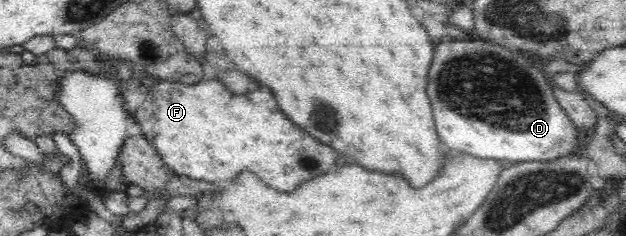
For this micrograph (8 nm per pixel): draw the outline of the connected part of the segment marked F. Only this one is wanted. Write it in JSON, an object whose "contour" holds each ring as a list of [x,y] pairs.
{"contour":[[[202,79],[193,85],[159,80],[150,87],[143,104],[137,108],[135,120],[141,134],[154,145],[166,165],[176,175],[188,176],[194,180],[204,179],[217,184],[220,180],[234,182],[240,172],[252,168],[252,174],[256,174],[262,182],[276,188],[278,192],[290,194],[302,182],[308,182],[310,178],[334,170],[338,158],[334,148],[318,142],[302,128],[294,126],[294,122],[290,122],[282,114],[282,110],[278,110],[276,98],[268,88],[256,90],[246,96],[236,96],[230,90],[226,90],[218,79]]]}

